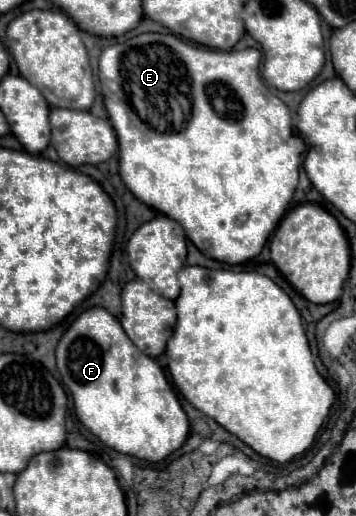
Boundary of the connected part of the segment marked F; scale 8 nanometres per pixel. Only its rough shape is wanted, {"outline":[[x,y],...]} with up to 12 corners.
{"outline":[[105,308],[55,348],[79,422],[161,462],[189,418],[161,366]]}

